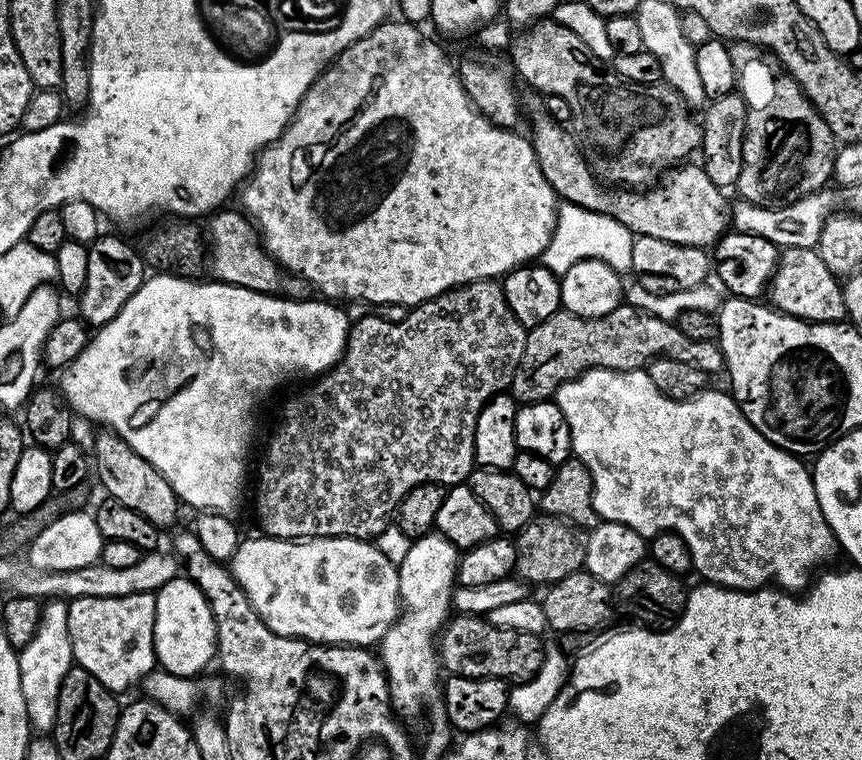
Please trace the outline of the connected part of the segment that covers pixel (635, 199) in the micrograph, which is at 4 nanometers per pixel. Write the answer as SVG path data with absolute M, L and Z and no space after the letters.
M543 114L538 117L530 131L532 149L538 158L539 166L542 168L543 177L550 182L550 186L555 190L557 197L564 202L570 202L592 212L608 215L622 224L634 236L646 236L660 238L662 241L671 244L690 245L692 247L708 248L715 245L728 231L732 224L732 208L723 189L714 185L706 174L703 165L688 162L679 164L667 169L659 180L651 187L651 190L631 190L623 189L614 194L613 189L607 188L598 182L589 166L585 162L579 148L574 144L569 133L557 124L551 115Z

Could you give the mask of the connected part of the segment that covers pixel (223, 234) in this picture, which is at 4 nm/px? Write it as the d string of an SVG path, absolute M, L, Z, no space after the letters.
M217 210L211 213L207 221L209 224L208 232L206 228L206 242L210 247L210 272L211 268L213 272L211 275L217 281L224 281L225 284L236 284L258 292L279 293L281 269L276 261L269 257L259 239L248 240L250 221L243 211L228 211Z

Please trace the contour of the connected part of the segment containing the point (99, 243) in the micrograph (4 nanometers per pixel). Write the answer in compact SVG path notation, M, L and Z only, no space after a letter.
M101 235L87 245L87 250L88 269L84 289L78 294L78 316L85 325L99 326L114 319L118 310L144 285L146 267L141 253L116 236Z

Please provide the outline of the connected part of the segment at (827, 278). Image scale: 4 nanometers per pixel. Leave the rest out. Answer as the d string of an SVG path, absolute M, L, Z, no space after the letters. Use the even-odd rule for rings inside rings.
M789 248L779 257L779 263L770 281L770 302L778 302L779 306L782 300L786 302L784 313L790 316L792 310L792 316L797 316L800 320L840 322L846 316L841 281L829 270L826 262L822 262L816 248ZM788 298L790 298L790 306L788 306Z

